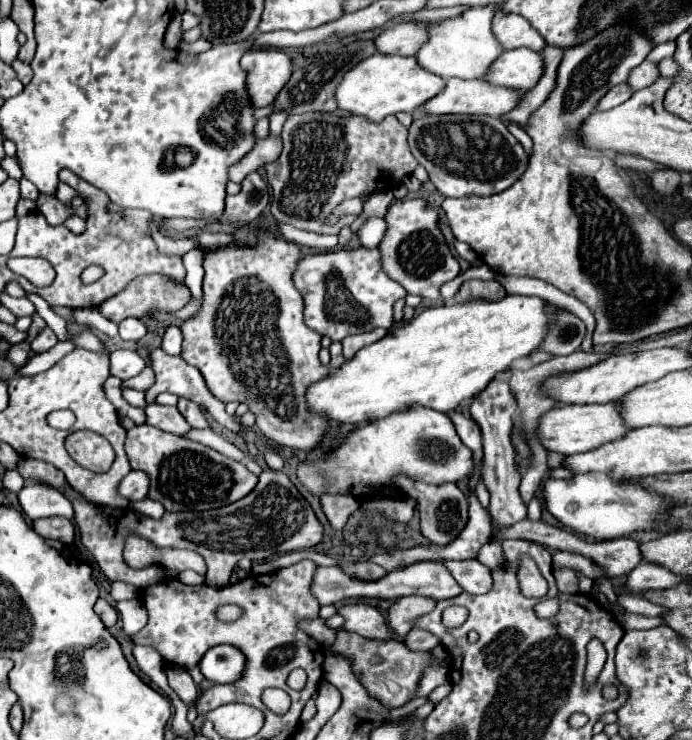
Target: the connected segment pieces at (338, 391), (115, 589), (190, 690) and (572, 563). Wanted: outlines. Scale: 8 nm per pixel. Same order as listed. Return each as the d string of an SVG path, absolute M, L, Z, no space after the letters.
M506 294L500 300L470 300L426 308L422 314L412 318L410 324L392 328L380 342L362 348L350 362L344 362L342 368L332 370L328 378L312 384L306 392L308 406L316 414L326 414L330 420L348 424L386 418L412 406L424 406L438 412L456 410L464 400L478 396L488 382L496 378L496 374L510 370L510 364L516 358L524 358L540 346L542 338L546 338L546 330L550 328L546 306L546 300L534 296Z
M112 582L112 590L110 590L110 596L118 602L118 600L130 600L130 598L136 598L136 588L130 586L130 584L122 584L122 582Z
M168 668L168 684L170 688L182 698L182 702L188 706L188 722L192 722L198 712L196 712L196 698L198 698L198 688L192 680L192 676L186 670L180 668Z
M554 552L552 554L552 566L554 568L570 568L570 570L578 570L588 578L602 578L604 570L598 568L594 564L594 560L590 560L588 556L576 554L576 552Z

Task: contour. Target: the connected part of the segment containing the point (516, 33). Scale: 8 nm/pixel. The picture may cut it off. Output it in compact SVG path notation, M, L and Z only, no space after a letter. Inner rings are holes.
M498 12L492 20L492 30L498 38L498 42L502 44L504 50L514 50L516 46L522 48L530 48L530 50L540 50L546 46L544 38L538 34L538 30L534 30L522 16L518 14L506 14L506 12Z

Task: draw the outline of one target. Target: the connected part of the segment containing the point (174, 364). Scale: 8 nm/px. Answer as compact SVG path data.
M162 348L152 350L152 370L154 370L154 374L156 374L156 384L146 392L146 404L154 404L154 402L156 402L156 396L162 394L162 392L172 392L172 394L176 394L176 396L190 398L192 402L196 402L196 404L200 404L202 408L206 408L208 414L210 414L218 424L222 424L224 428L228 428L230 432L236 432L236 434L240 434L240 436L244 436L244 434L248 432L248 428L244 428L236 418L232 418L232 416L226 414L226 410L224 410L226 404L220 402L218 398L214 398L214 396L210 394L210 390L208 390L206 382L204 382L202 374L200 374L200 370L194 368L194 366L190 366L188 362L184 362L180 356L170 356L170 354L166 354Z

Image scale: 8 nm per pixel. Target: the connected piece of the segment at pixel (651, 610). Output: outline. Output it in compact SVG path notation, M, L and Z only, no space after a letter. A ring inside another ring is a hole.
M618 594L618 602L624 606L626 612L636 612L636 614L644 614L644 616L658 616L664 610L660 610L660 606L654 606L652 602L646 602L640 594Z

